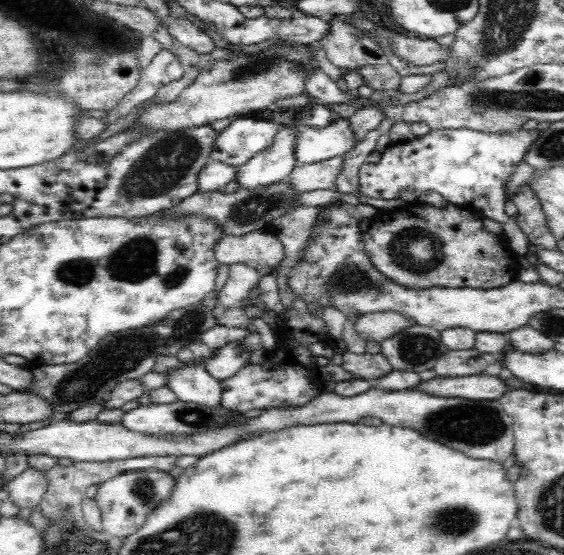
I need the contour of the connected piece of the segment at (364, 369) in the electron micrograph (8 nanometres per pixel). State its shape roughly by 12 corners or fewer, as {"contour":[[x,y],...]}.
{"contour":[[342,352],[340,364],[351,377],[376,379],[393,369],[378,352]]}

